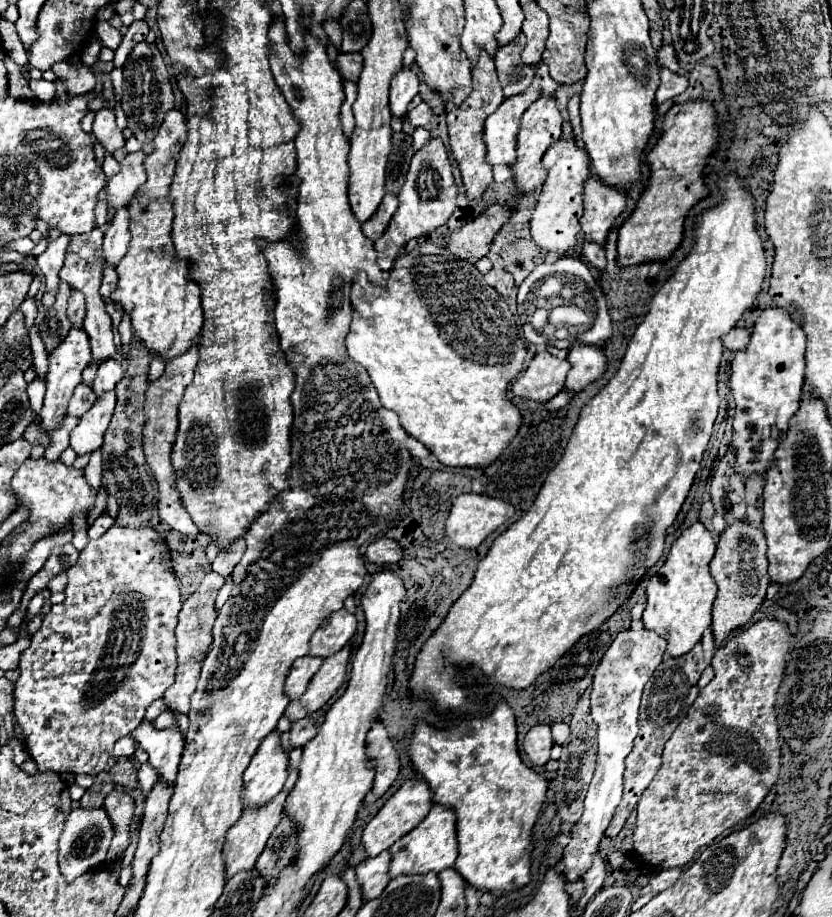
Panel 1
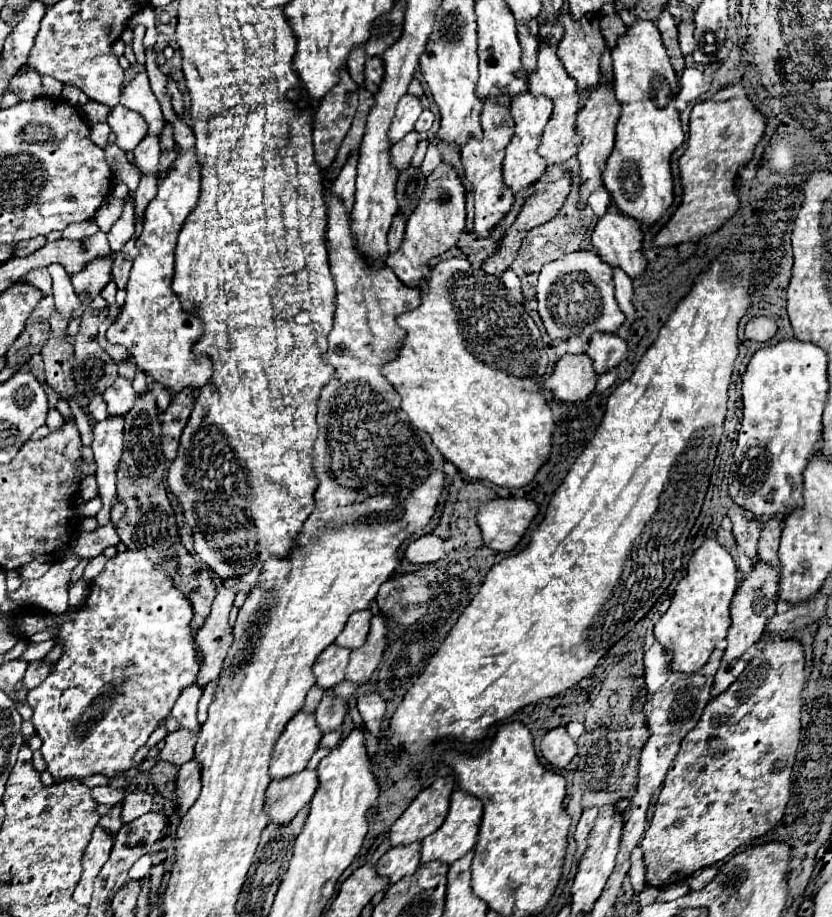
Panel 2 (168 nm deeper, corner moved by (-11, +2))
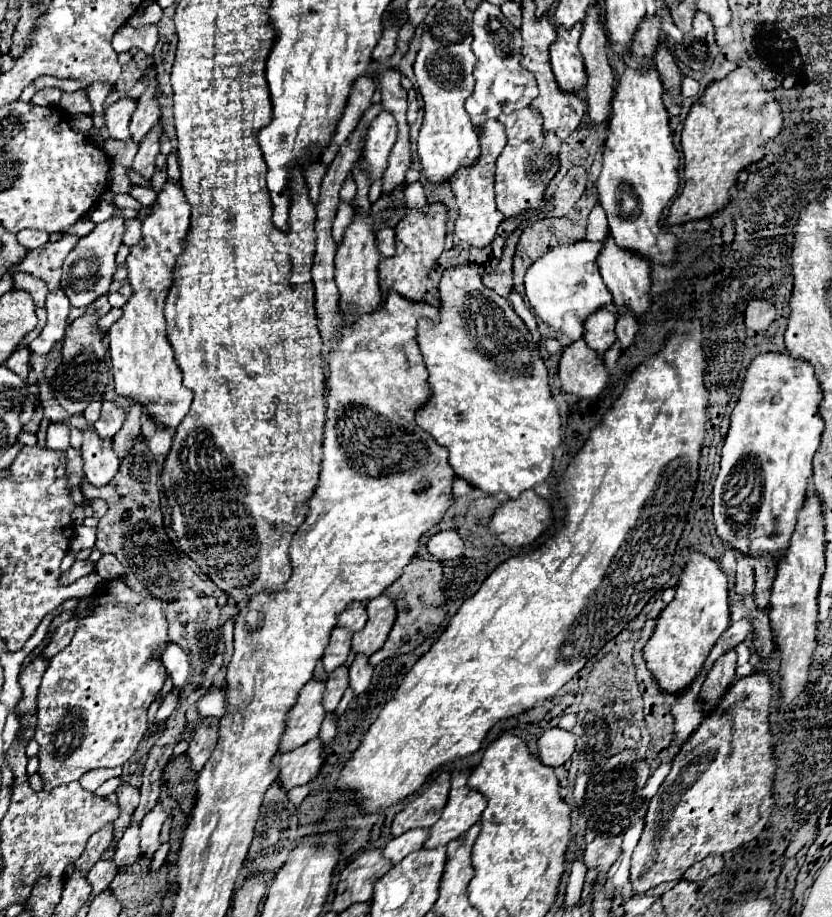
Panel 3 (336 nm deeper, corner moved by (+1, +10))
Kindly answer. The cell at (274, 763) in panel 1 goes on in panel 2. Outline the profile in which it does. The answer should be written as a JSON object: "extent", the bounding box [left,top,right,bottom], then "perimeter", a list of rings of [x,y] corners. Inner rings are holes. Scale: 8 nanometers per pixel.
{"extent":[271,709,323,779],"perimeter":[[[301,709],[285,727],[271,757],[271,779],[291,777],[305,769],[311,755],[319,749],[323,731],[315,721],[315,713]]]}

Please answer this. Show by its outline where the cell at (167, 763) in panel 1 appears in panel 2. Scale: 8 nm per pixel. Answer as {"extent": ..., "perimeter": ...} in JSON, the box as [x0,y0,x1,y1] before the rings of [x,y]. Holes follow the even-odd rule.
{"extent":[171,685,203,731],"perimeter":[[[189,685],[181,691],[171,715],[181,723],[183,729],[191,729],[191,731],[199,731],[199,723],[197,723],[197,703],[201,699],[203,689],[199,689],[199,685]]]}

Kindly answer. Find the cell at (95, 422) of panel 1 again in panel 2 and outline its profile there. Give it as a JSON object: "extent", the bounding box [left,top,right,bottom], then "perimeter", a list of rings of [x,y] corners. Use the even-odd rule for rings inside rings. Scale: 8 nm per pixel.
{"extent":[91,417,123,525],"perimeter":[[[123,417],[95,423],[91,449],[95,453],[95,463],[97,463],[99,495],[103,497],[103,509],[97,515],[97,521],[99,525],[105,525],[109,523],[111,499],[117,495],[115,473],[123,455]]]}

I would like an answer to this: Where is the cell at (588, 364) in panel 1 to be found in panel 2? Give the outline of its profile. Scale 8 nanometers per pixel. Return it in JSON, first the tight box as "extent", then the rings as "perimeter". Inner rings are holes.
{"extent":[587,333,627,373],"perimeter":[[[595,333],[589,341],[587,355],[593,359],[595,373],[605,373],[617,367],[627,353],[627,343],[617,333]]]}

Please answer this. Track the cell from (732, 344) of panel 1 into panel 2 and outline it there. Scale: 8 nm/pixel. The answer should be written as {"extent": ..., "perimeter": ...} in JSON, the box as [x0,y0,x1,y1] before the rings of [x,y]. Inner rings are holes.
{"extent":[745,317,777,341],"perimeter":[[[753,317],[747,327],[745,335],[751,341],[769,341],[777,333],[777,323],[771,317]]]}

